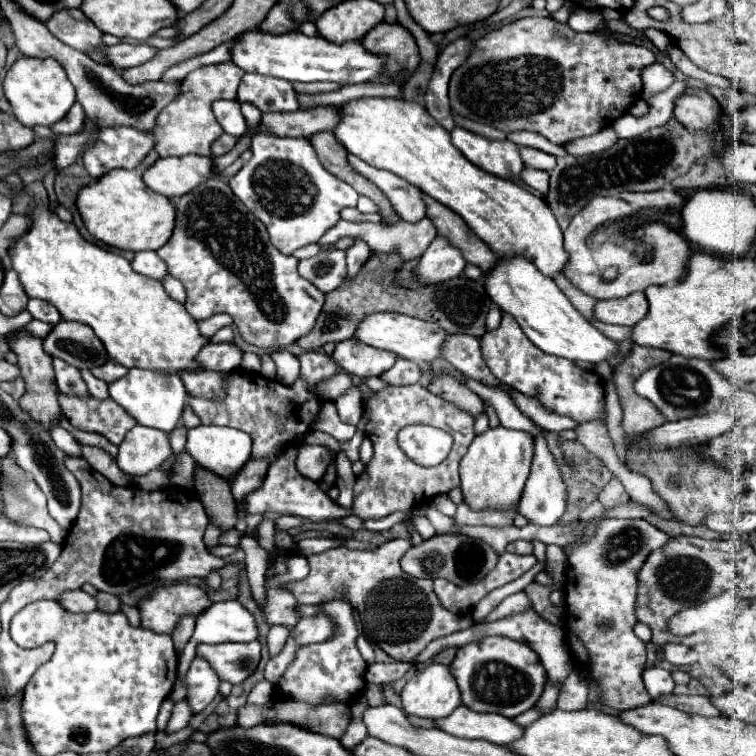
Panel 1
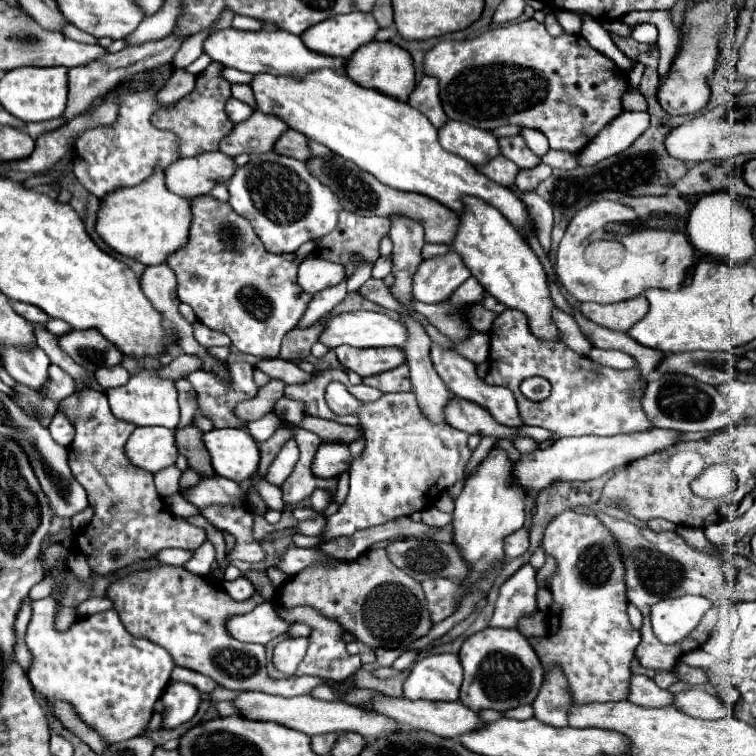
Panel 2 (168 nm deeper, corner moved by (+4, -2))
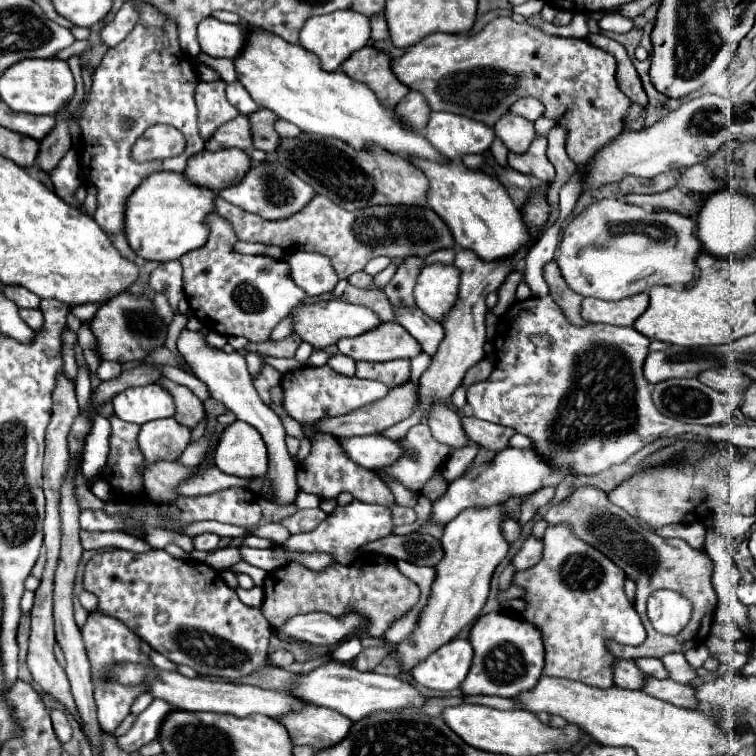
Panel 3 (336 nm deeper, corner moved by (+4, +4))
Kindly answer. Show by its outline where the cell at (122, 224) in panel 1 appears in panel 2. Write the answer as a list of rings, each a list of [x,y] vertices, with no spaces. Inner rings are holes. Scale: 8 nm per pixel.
[[[156,170],[156,174],[140,182],[140,186],[116,190],[116,194],[108,194],[108,198],[100,202],[96,214],[96,232],[118,254],[152,266],[162,264],[168,254],[172,254],[186,242],[190,220],[190,202],[182,196],[172,194],[164,186],[164,172]]]

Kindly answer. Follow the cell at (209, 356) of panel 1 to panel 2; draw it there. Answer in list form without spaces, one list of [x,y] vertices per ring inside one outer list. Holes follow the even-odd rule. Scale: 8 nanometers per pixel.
[[[178,354],[166,368],[160,368],[158,374],[160,374],[162,378],[178,380],[178,378],[188,376],[190,372],[196,372],[196,370],[202,370],[200,358],[196,358],[196,356],[192,356],[192,354]]]

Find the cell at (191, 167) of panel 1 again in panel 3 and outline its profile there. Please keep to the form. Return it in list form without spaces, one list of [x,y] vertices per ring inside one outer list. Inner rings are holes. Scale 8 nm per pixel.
[[[204,150],[188,160],[184,176],[194,184],[220,192],[238,184],[250,166],[250,156],[244,150]]]

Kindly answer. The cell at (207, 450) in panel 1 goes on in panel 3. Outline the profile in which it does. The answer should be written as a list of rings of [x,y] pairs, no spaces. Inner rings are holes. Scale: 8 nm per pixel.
[[[232,422],[214,450],[216,466],[232,476],[258,478],[268,472],[268,452],[260,432],[246,422]]]

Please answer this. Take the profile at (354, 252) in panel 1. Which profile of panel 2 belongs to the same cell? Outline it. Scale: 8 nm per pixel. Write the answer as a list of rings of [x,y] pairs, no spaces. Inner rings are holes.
[[[344,278],[340,284],[328,288],[328,290],[322,290],[318,294],[314,294],[312,302],[308,304],[308,310],[304,314],[304,318],[300,320],[300,326],[312,326],[316,320],[324,318],[328,312],[332,312],[332,308],[344,300],[346,296],[346,280]]]

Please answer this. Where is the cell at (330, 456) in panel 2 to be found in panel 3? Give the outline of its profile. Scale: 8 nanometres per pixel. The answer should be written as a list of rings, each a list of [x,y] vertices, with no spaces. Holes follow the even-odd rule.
[[[358,436],[358,438],[340,438],[340,446],[350,454],[354,462],[358,462],[364,468],[378,470],[386,468],[388,464],[400,460],[400,448],[398,442],[386,438],[386,436]]]

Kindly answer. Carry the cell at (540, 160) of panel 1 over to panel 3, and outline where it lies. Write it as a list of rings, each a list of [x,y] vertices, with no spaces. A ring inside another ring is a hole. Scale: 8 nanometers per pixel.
[[[506,112],[494,126],[496,130],[496,136],[502,138],[502,142],[506,144],[506,148],[510,152],[516,152],[516,154],[522,154],[528,150],[528,146],[532,144],[532,138],[534,138],[534,122],[518,116],[518,114],[512,114],[512,112]]]

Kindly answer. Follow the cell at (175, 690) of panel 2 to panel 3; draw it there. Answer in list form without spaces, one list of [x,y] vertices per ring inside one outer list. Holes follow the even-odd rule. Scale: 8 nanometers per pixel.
[[[154,700],[138,718],[136,722],[132,724],[132,728],[116,738],[118,742],[118,748],[126,750],[126,752],[136,752],[140,750],[144,744],[152,742],[156,736],[158,736],[158,730],[160,730],[160,724],[162,720],[166,718],[166,714],[172,712],[172,706],[168,706],[164,700]]]

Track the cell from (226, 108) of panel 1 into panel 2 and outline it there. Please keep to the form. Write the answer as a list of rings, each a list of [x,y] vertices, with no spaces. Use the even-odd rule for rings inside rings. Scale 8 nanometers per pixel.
[[[230,98],[230,100],[226,102],[226,114],[228,114],[230,122],[240,124],[240,122],[244,122],[246,118],[250,118],[252,108],[246,106],[246,104],[242,104],[242,102],[238,102],[236,98]]]

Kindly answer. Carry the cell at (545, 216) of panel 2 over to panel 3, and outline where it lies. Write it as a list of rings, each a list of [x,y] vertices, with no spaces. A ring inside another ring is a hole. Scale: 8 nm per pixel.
[[[496,138],[496,140],[492,142],[490,152],[492,152],[492,156],[496,158],[496,162],[498,162],[500,166],[506,166],[506,156],[508,156],[508,150],[504,148],[504,142],[502,142],[500,138]]]

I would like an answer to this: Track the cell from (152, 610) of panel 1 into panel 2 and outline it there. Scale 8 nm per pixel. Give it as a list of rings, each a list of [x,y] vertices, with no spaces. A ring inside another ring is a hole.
[[[156,566],[152,570],[134,572],[114,582],[106,594],[112,602],[124,628],[136,636],[146,638],[168,650],[178,666],[196,670],[210,676],[228,690],[260,690],[266,694],[283,697],[312,694],[316,686],[330,686],[338,698],[356,688],[354,680],[326,682],[322,678],[302,676],[272,680],[266,672],[266,654],[262,644],[244,644],[234,640],[226,630],[224,622],[232,614],[246,614],[260,602],[266,602],[256,590],[248,600],[232,600],[224,588],[212,586],[206,578],[196,576],[180,566]]]

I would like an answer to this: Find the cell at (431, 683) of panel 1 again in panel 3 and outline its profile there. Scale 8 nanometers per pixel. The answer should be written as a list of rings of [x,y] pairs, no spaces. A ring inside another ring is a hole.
[[[454,638],[418,664],[412,670],[412,678],[426,688],[450,692],[464,682],[472,666],[472,656],[472,644],[464,638]]]

